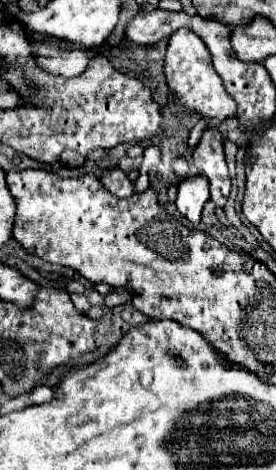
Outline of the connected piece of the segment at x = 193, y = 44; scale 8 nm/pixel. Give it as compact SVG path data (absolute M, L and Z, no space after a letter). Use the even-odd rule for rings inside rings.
M178 29L168 43L168 51L164 57L164 75L170 87L170 93L178 105L184 107L186 113L196 113L206 119L208 127L218 127L220 121L236 115L236 101L226 93L222 79L212 67L210 51L206 43L190 29Z

